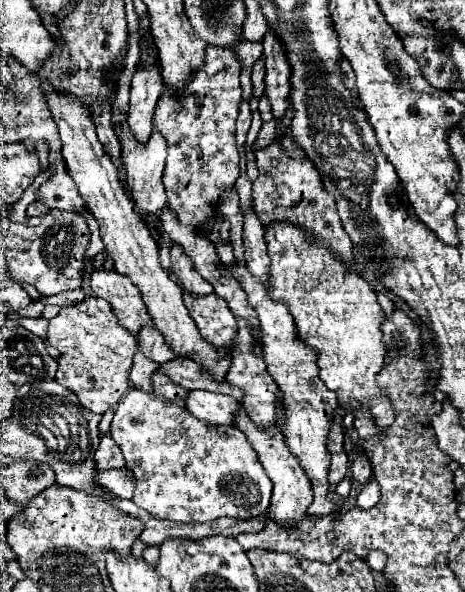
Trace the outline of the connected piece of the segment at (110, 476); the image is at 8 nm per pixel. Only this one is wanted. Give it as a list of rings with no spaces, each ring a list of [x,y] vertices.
[[[112,469],[98,473],[98,481],[122,499],[130,499],[134,493],[134,475],[128,469]]]

